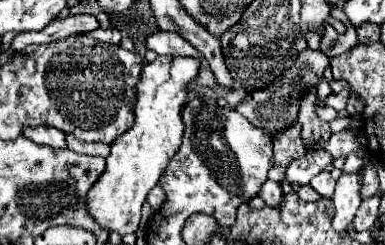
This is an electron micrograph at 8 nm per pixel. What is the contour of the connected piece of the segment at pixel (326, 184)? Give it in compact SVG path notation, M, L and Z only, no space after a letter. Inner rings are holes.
M321 171L317 177L311 179L311 187L313 187L317 193L321 193L323 197L331 199L333 189L335 189L335 179L331 177L329 171Z

